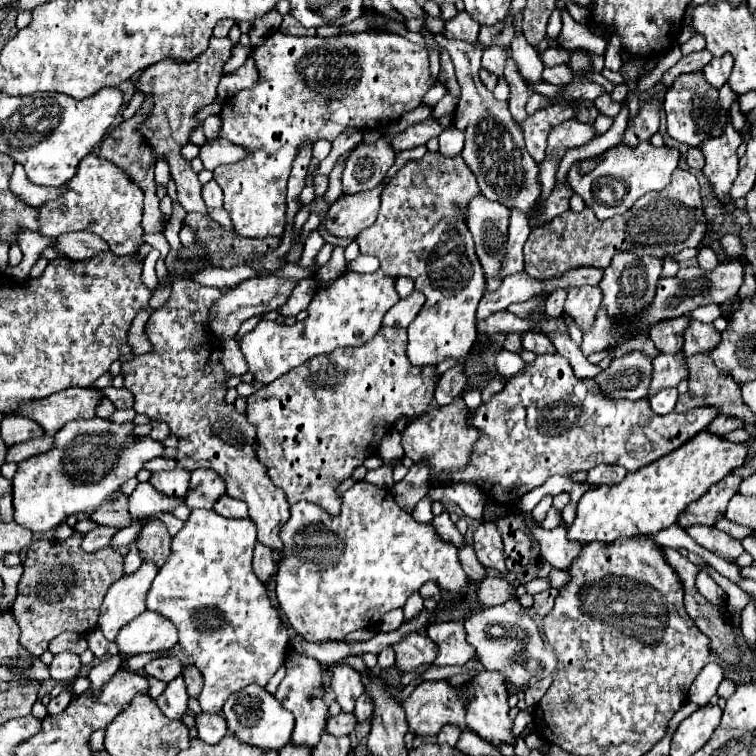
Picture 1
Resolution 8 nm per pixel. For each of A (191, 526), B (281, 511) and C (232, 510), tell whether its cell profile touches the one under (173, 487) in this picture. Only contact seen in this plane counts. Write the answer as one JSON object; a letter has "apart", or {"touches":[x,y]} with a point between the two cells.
{"A":"apart","B":{"touches":[184,468]},"C":"apart"}

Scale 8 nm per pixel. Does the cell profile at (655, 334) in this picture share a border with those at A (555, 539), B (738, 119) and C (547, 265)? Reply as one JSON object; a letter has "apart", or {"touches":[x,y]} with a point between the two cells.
{"A":"apart","B":"apart","C":"apart"}

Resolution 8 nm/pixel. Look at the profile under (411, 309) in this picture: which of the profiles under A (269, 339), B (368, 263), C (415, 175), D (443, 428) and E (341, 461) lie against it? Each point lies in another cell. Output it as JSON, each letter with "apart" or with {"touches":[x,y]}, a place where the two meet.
{"A":{"touches":[388,310]},"B":"apart","C":{"touches":[421,307]},"D":"apart","E":{"touches":[395,326]}}

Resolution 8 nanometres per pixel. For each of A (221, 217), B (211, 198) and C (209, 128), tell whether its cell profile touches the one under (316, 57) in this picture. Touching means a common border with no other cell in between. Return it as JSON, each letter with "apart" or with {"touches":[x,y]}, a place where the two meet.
{"A":{"touches":[229,216]},"B":{"touches":[221,190]},"C":{"touches":[221,125]}}

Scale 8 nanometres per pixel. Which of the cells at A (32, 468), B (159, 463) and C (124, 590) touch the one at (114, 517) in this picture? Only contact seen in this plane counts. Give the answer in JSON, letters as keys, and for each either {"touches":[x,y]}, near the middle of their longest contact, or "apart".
{"A":{"touches":[98,506]},"B":"apart","C":"apart"}

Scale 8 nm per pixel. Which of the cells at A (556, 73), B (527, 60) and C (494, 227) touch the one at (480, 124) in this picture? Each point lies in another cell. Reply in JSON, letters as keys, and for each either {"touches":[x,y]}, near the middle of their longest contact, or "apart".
{"A":"apart","B":"apart","C":{"touches":[497,200]}}

